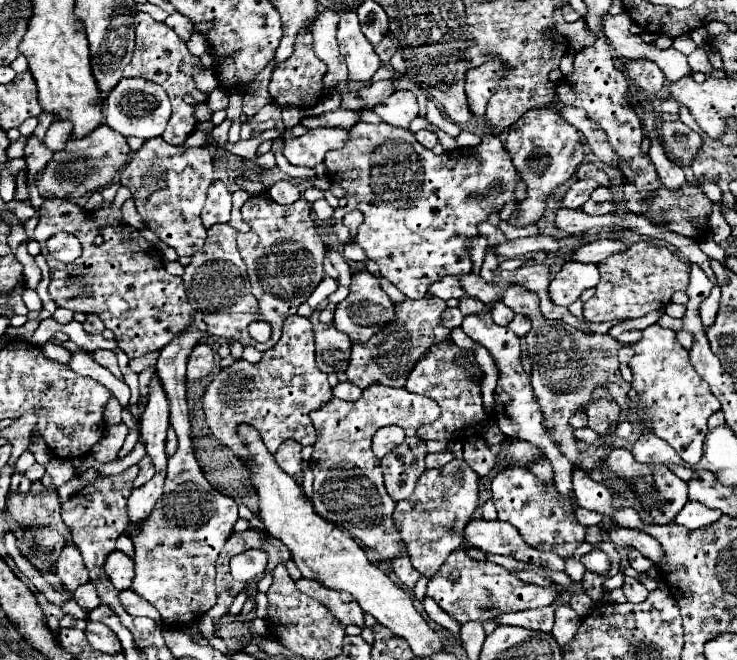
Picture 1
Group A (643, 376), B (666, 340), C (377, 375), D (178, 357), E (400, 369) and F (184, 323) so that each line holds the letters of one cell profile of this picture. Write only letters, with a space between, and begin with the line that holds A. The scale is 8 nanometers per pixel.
A B
C E
D
F

